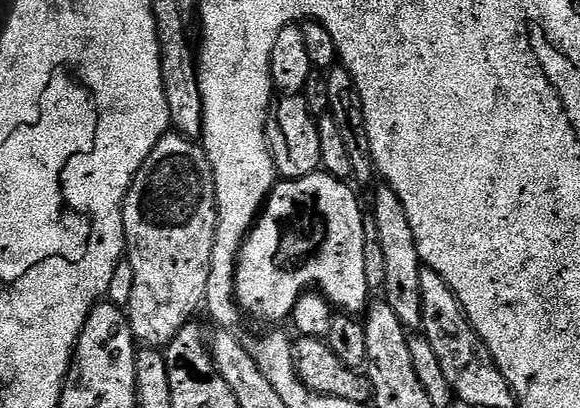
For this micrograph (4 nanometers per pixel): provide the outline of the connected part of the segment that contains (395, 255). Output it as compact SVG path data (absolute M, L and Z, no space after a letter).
M382 185L376 193L376 203L372 216L379 229L380 241L386 258L386 283L384 299L394 308L399 321L410 331L423 326L421 319L421 271L423 269L413 228L409 216L399 196L389 185Z

